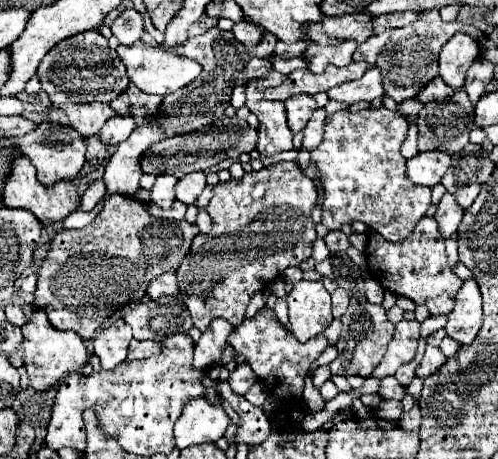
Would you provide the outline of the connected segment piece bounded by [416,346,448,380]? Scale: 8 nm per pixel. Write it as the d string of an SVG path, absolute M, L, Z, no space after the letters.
M426 346L426 352L424 352L424 358L420 362L420 366L416 368L416 376L418 378L428 378L430 374L434 374L442 364L446 364L446 356L442 354L440 348L434 348L434 346Z

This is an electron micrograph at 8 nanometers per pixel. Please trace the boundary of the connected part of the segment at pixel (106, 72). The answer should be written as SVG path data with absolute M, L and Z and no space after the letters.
M88 30L58 42L42 58L38 66L38 78L42 90L48 94L54 108L62 108L64 104L88 104L88 102L110 104L130 84L126 66L122 64L122 60L118 60L116 50L108 46L108 40L98 30Z

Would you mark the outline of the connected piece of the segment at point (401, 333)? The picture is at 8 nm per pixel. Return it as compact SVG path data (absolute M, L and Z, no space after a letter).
M416 320L398 322L394 340L390 342L382 362L376 366L374 378L382 380L386 376L394 376L402 364L406 364L414 358L416 348L418 348L418 340L420 340L420 324Z

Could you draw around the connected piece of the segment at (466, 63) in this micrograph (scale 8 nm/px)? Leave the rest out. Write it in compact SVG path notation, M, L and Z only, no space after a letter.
M454 34L440 52L440 76L452 88L462 88L466 80L466 72L474 60L480 56L480 44L464 34Z

